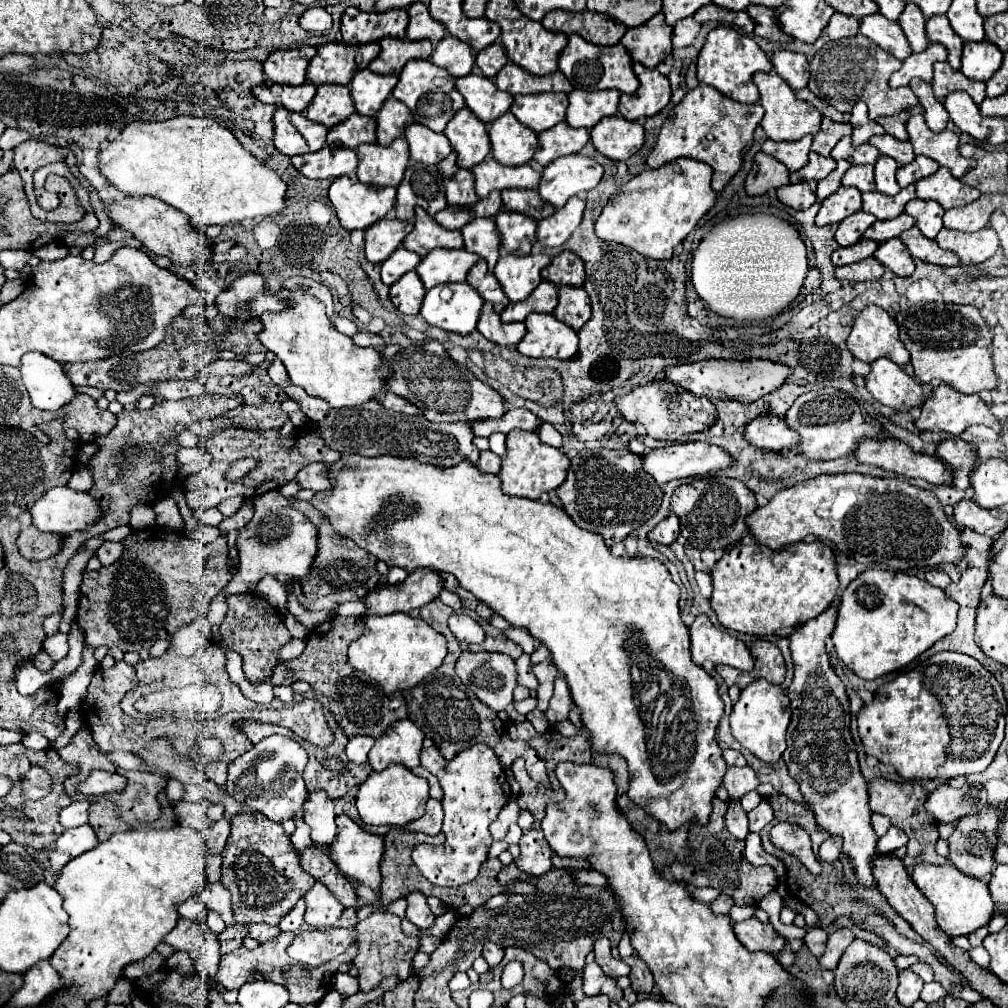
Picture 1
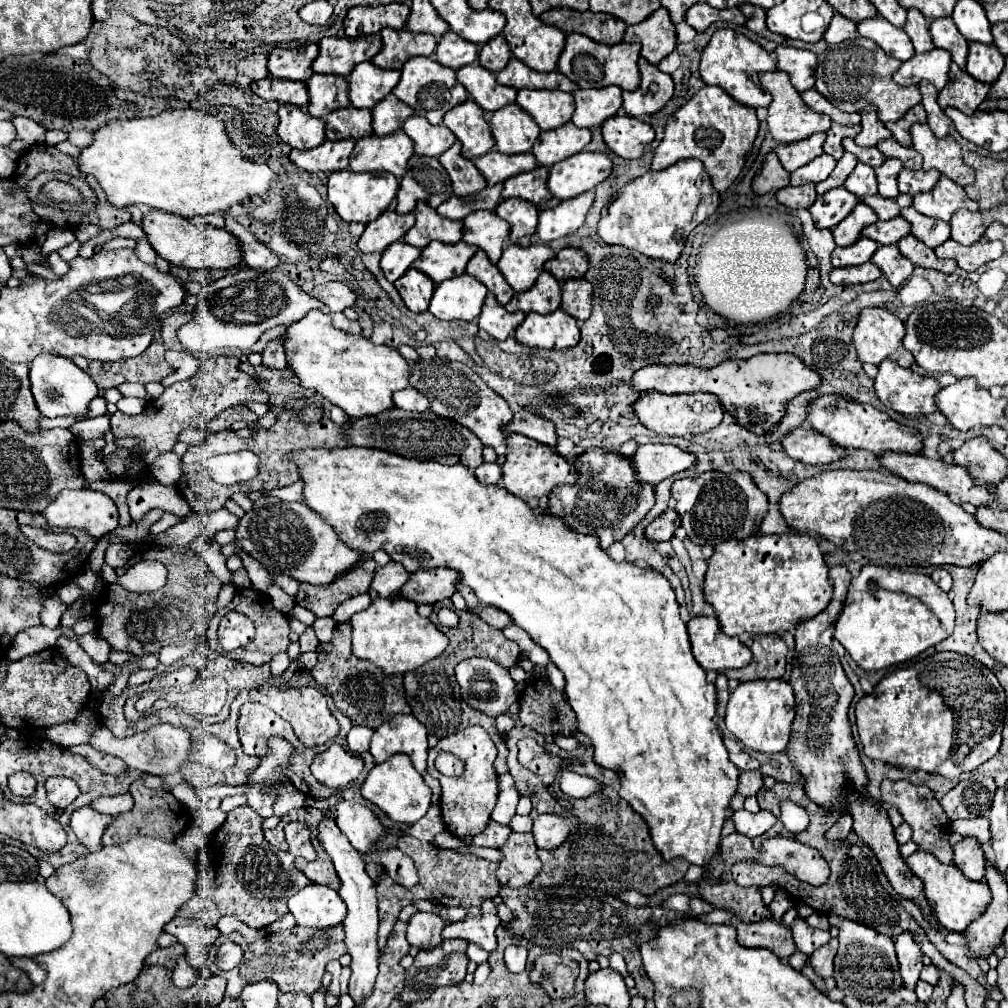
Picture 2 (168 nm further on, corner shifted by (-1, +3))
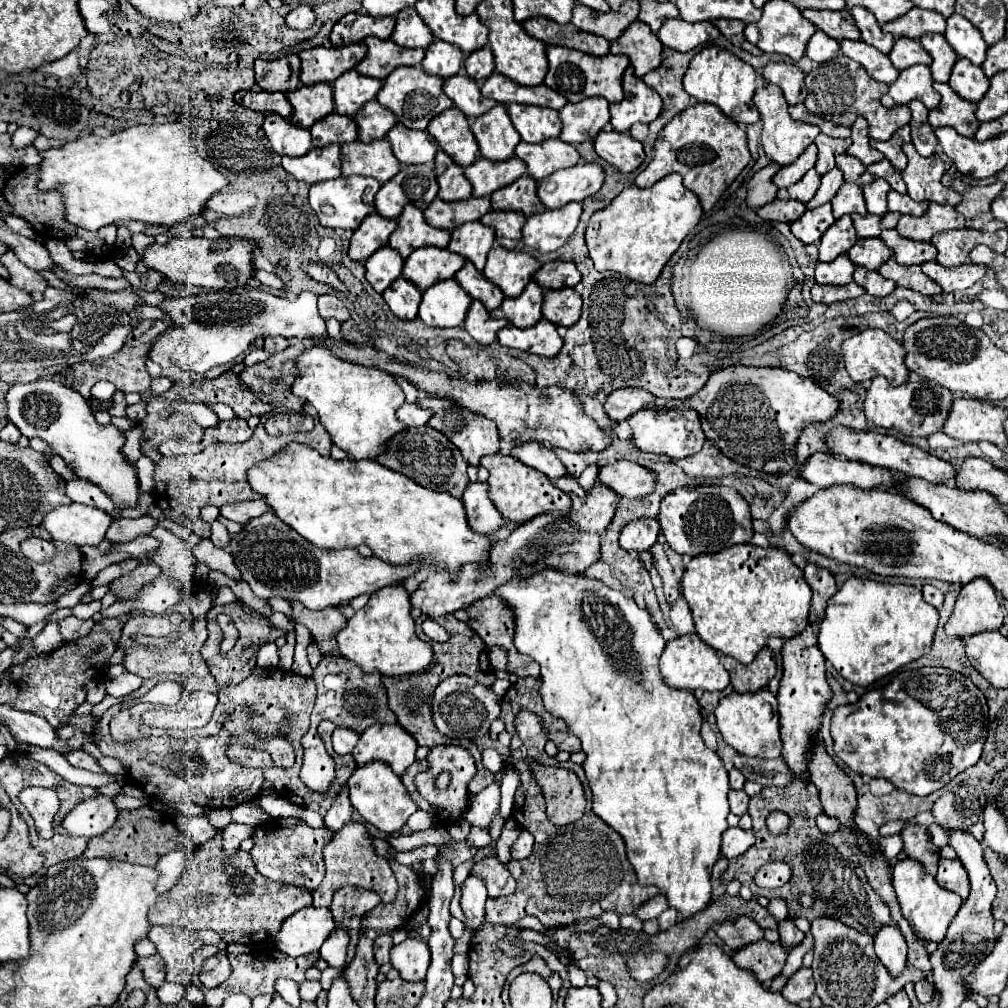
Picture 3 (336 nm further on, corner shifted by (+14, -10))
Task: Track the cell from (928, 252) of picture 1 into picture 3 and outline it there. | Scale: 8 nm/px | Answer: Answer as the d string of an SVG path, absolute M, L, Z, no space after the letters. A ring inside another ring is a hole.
M893 258L879 268L879 274L883 278L893 280L897 286L917 290L923 296L935 296L935 294L943 292L941 286L937 286L935 282L929 282L929 278L925 278L925 274L921 272L919 266L901 266Z

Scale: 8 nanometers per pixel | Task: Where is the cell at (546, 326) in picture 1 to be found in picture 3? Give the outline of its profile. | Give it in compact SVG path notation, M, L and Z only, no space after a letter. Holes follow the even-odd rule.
M541 318L531 328L505 326L499 330L497 340L503 346L525 350L531 354L541 354L541 356L555 356L563 346L561 336L557 334L557 326L545 318Z

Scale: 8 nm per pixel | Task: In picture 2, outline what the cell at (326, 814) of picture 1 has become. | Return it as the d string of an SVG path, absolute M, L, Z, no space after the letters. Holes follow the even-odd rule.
M324 809L324 819L318 823L318 841L324 847L326 855L332 859L336 873L342 881L340 885L340 897L344 899L348 913L344 919L344 929L346 929L346 945L348 953L352 957L350 969L350 995L356 1003L360 1003L374 987L376 975L378 975L378 945L376 945L376 933L378 933L378 897L376 897L376 883L370 879L366 873L366 865L360 857L360 853L350 845L350 841L340 833L336 825L336 817L332 815L330 809Z

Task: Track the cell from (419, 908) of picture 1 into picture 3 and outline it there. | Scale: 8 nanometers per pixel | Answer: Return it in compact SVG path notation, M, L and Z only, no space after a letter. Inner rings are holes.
M403 940L391 950L391 966L407 982L423 982L431 962L431 952L421 940Z

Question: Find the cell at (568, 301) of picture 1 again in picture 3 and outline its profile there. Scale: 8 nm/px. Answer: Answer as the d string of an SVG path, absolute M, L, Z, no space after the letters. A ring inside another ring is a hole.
M575 288L547 290L543 300L543 318L555 326L573 326L581 316L581 296Z

